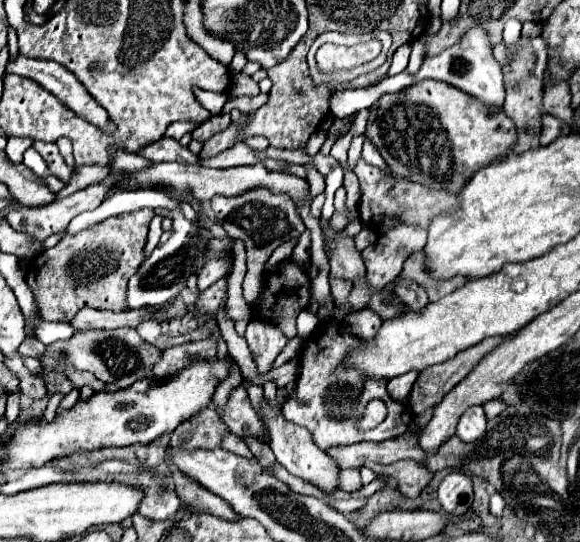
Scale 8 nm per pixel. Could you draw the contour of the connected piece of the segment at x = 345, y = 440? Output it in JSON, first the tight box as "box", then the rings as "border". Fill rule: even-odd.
{"box":[282,320,418,450],"border":[[[328,320],[316,328],[316,336],[306,338],[304,350],[300,354],[300,376],[296,380],[294,394],[282,406],[282,414],[286,420],[300,424],[312,430],[318,448],[326,450],[336,444],[356,444],[362,440],[382,442],[388,438],[402,436],[404,432],[418,430],[408,406],[394,402],[386,392],[386,380],[364,380],[360,372],[352,372],[352,368],[340,368],[340,360],[344,360],[344,352],[352,348],[352,344],[360,344],[360,338],[350,334],[340,322]],[[372,398],[380,398],[386,408],[388,416],[382,424],[374,430],[362,432],[358,428],[358,420],[362,418],[366,404]]]}

